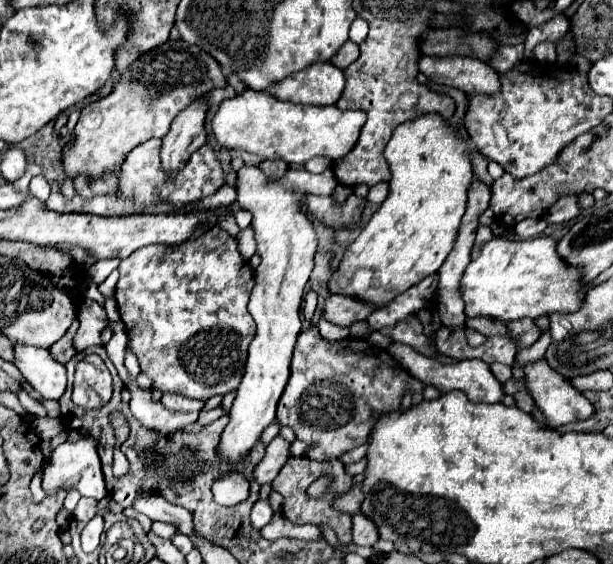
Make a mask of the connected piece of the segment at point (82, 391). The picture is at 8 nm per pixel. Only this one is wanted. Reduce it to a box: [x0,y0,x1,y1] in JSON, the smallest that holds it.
[74,355,110,409]

